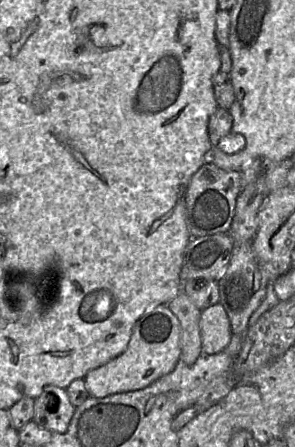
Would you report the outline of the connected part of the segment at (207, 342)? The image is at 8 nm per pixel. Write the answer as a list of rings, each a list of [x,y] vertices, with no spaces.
[[[220,303],[207,307],[200,314],[202,351],[207,354],[222,352],[231,339],[228,315]]]

